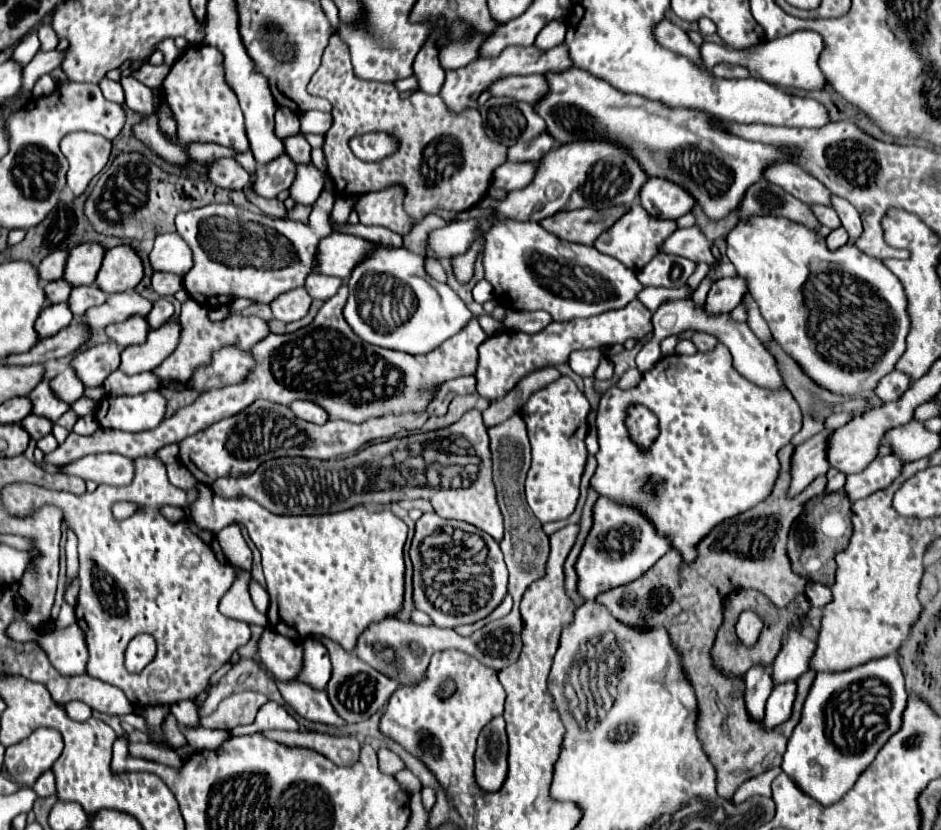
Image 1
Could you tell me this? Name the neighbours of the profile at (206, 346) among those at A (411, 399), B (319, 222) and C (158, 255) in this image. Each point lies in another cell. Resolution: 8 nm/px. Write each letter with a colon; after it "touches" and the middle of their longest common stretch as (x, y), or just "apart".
A: touches (260, 340)
B: touches (199, 304)
C: apart

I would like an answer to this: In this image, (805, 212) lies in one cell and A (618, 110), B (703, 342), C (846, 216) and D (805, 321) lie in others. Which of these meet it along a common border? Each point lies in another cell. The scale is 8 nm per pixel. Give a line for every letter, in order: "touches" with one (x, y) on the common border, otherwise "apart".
A: touches (746, 190)
B: apart
C: apart
D: touches (778, 217)

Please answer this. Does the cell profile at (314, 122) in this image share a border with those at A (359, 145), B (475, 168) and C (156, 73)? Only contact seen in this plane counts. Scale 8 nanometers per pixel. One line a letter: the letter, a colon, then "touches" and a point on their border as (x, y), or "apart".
A: apart
B: touches (330, 123)
C: apart

